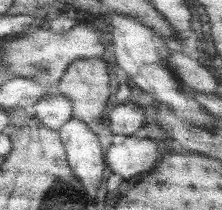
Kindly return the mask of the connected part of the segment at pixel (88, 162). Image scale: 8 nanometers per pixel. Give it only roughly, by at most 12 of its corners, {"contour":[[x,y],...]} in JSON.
{"contour":[[71,118],[58,129],[69,167],[99,187],[105,155],[98,135]]}

